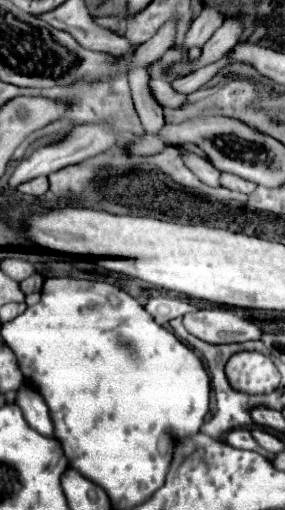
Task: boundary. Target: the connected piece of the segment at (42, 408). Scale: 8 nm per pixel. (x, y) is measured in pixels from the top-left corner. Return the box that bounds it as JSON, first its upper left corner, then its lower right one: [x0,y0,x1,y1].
[16,386,52,436]

